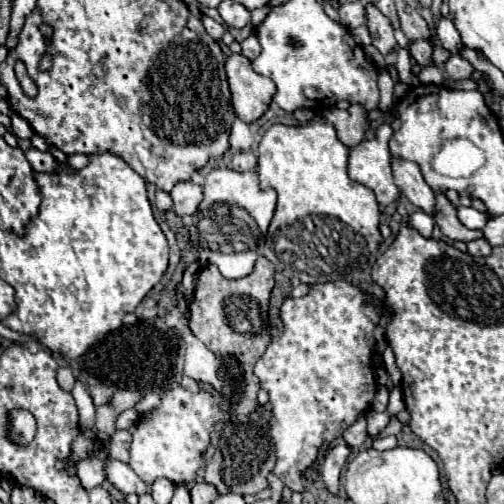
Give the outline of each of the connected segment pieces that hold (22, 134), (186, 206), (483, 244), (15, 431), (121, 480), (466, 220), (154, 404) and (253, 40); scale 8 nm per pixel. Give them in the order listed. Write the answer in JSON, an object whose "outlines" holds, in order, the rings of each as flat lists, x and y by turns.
{"outlines":[[[12,114,12,132,16,138,30,138,34,134,32,126,18,114]],[[178,182,172,188,170,196,174,200,174,212,178,216,194,214,198,210,198,204,202,202,202,186,194,182]],[[484,238,472,240,466,246,468,246,468,254,472,254,472,256,490,256,490,252,492,252,492,246]],[[14,410,14,412,10,412,10,418,12,418,10,438,18,444,28,444,34,438,37,430,34,416,26,410]],[[108,460,106,464,106,474,108,480,122,492,122,494,150,494,150,486,140,480,140,476,124,462,118,460]],[[460,206,458,208,458,218,466,228,472,228,472,230,482,230,486,226,486,222,488,222,488,214,480,212,480,210,472,208,472,206,466,206,466,208]],[[148,392,138,404,136,404,136,408,142,412,142,414,146,414,146,412,150,412,150,410,154,410,154,408,158,408,160,406,160,396,156,394,156,392]],[[252,34,252,36,248,36,244,42,242,42,242,54,246,56,246,58,250,58,250,60,254,60,258,54,260,54,260,42,258,42,258,38]]]}

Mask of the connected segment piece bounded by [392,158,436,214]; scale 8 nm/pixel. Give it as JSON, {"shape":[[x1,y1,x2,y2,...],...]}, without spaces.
{"shape":[[394,158,392,168,394,168,394,182,396,182,396,186,400,188,400,192,402,192,414,206,422,208,426,214,434,214,436,196,434,196,434,190,432,190,432,188,426,184,426,180,422,178,422,172,420,172,418,164]]}

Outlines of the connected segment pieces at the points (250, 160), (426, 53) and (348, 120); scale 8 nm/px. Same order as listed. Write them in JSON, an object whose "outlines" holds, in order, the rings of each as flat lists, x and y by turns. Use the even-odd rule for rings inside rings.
{"outlines":[[[238,152,232,158,232,170,236,172,250,172,256,170,256,166,258,166,258,158,254,152]],[[418,40,410,44,410,54,420,66,432,64,432,44,428,40]],[[352,104,347,110,340,110,337,107,328,108,323,114,328,123,334,124,338,138,348,148,362,142,368,126,368,112,362,104]]]}

